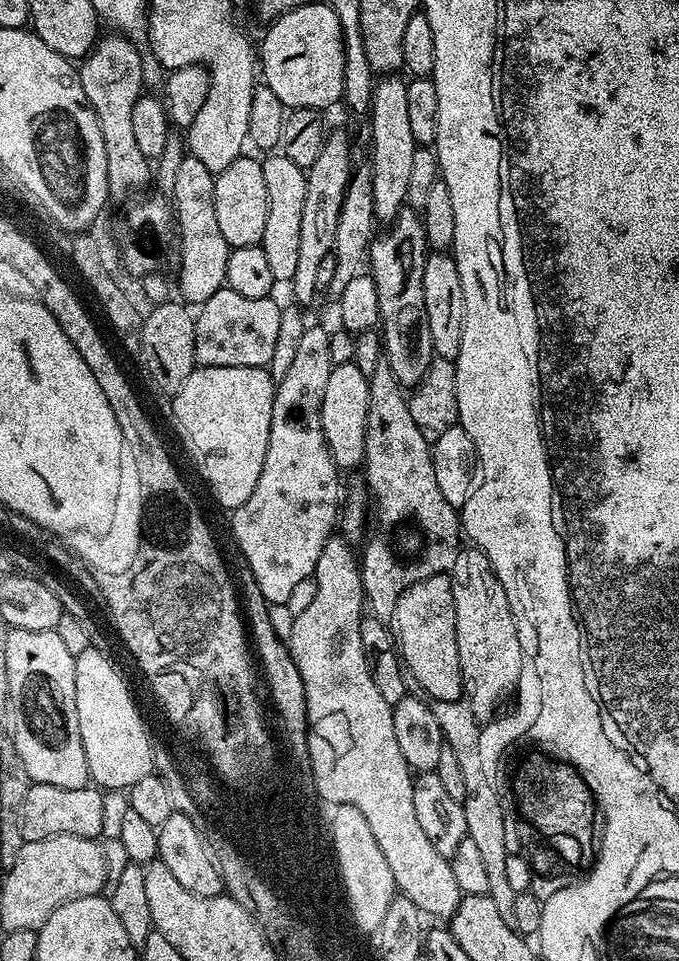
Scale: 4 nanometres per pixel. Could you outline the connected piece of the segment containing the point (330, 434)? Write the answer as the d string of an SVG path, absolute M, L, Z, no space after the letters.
M348 363L333 364L330 379L326 382L326 394L322 394L322 434L326 438L326 446L332 455L337 469L359 469L364 462L366 446L366 410L370 407L370 386L368 376L358 370L358 366Z

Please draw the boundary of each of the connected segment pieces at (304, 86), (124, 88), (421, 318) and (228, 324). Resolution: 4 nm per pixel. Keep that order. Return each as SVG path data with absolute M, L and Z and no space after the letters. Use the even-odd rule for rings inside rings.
M305 2L302 6L298 6L294 10L284 12L277 16L275 20L267 25L268 33L264 36L264 41L259 41L258 44L258 68L262 73L263 83L270 90L274 90L278 102L284 104L285 109L291 110L293 108L319 108L327 110L331 104L339 105L344 95L344 87L342 86L342 78L344 77L344 34L342 26L338 22L338 14L334 14L331 3L324 2L324 4L312 4L312 2Z
M119 34L101 35L92 47L92 51L79 61L78 71L82 90L86 90L88 104L102 126L102 142L106 142L106 170L108 171L108 190L113 197L135 197L144 183L154 176L153 165L142 154L134 135L133 110L134 102L145 91L144 62L135 43L127 36Z
M407 206L401 208L385 228L388 229L373 239L367 263L370 268L372 264L370 275L378 286L383 355L390 370L394 370L394 378L398 378L405 389L411 390L422 382L434 359L430 322L426 322L426 298L422 298L422 270L430 249L423 219Z
M223 287L199 305L195 313L194 354L199 367L210 366L250 366L251 368L268 368L270 358L274 358L274 346L278 342L278 330L282 326L281 305L275 304L272 296L266 298L246 298L230 287Z

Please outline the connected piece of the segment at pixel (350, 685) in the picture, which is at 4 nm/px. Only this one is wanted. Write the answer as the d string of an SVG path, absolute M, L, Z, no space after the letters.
M340 534L332 535L326 546L322 546L314 573L318 594L314 594L314 602L310 602L310 606L296 616L294 630L290 630L290 638L286 641L289 654L293 656L294 665L298 666L302 682L305 683L309 752L316 790L319 799L329 800L329 805L349 804L362 810L362 818L370 822L370 830L374 830L374 838L378 846L382 846L386 862L390 862L390 874L394 874L397 889L412 900L421 913L450 918L456 912L462 894L458 890L458 882L454 882L450 861L442 858L438 850L430 846L430 838L426 838L414 814L414 773L406 758L402 758L402 750L398 750L392 705L382 698L382 694L378 694L378 686L374 686L372 671L362 646L360 607L365 607L366 597L364 580L360 576L361 565L352 548L353 545Z

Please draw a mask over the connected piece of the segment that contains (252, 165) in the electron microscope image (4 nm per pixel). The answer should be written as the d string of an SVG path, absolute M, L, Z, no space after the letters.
M240 155L216 176L214 214L218 214L218 227L222 229L222 238L226 238L229 249L259 244L262 230L266 230L266 178L262 178L261 161L248 155Z

